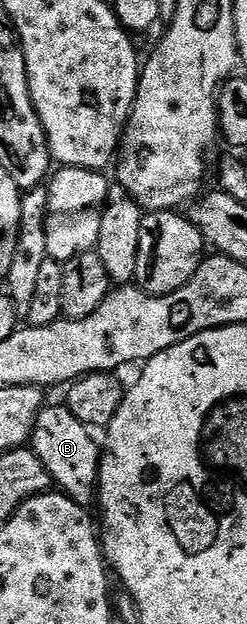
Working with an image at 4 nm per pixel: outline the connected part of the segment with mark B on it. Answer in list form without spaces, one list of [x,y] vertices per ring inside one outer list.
[[[65,406],[58,408],[43,407],[36,418],[32,447],[44,462],[53,483],[71,500],[83,506],[95,503],[98,487],[98,471],[102,466],[103,449],[94,441],[95,433],[69,412]]]

